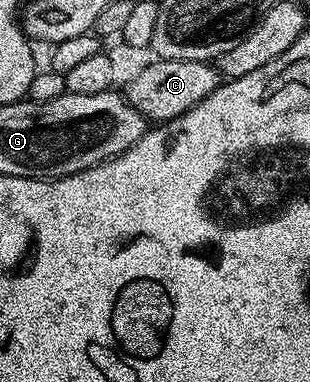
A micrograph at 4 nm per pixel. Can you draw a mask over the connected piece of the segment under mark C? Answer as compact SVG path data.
M155 59L152 60L152 62L152 65L145 66L144 69L128 83L127 89L125 88L127 102L151 123L172 121L181 115L185 115L185 111L197 107L197 103L201 103L201 99L213 95L213 91L221 84L221 74L218 68L210 61L186 61L185 59L169 59L165 61Z

